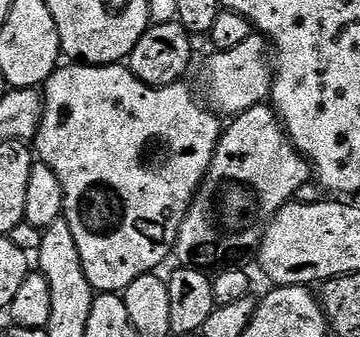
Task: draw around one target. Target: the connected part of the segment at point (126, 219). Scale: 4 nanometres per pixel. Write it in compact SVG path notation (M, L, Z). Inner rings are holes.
M66 63L55 69L44 86L44 111L42 123L38 128L36 138L36 157L39 162L48 167L60 179L64 187L64 207L62 212L68 227L72 227L72 239L76 239L76 248L80 251L80 263L84 263L84 275L88 275L88 283L98 293L121 294L132 283L132 279L140 279L140 275L161 270L161 265L175 252L178 243L178 228L190 210L190 204L198 194L198 188L206 179L206 172L218 143L224 132L223 122L217 112L211 111L201 100L194 98L192 90L186 83L179 83L162 88L145 85L125 64L117 65L87 65L85 63Z

